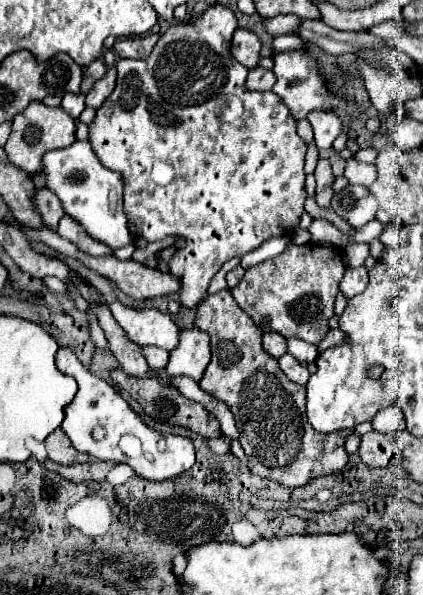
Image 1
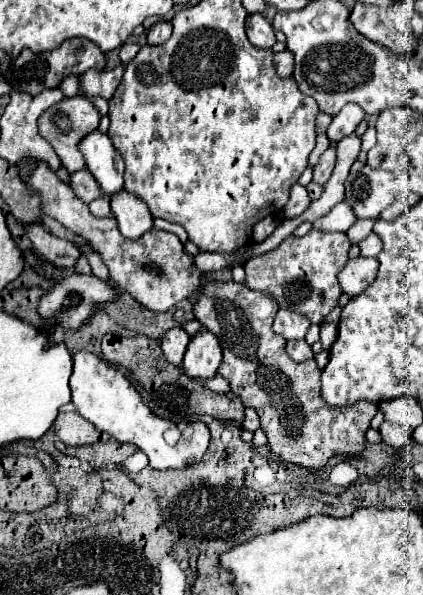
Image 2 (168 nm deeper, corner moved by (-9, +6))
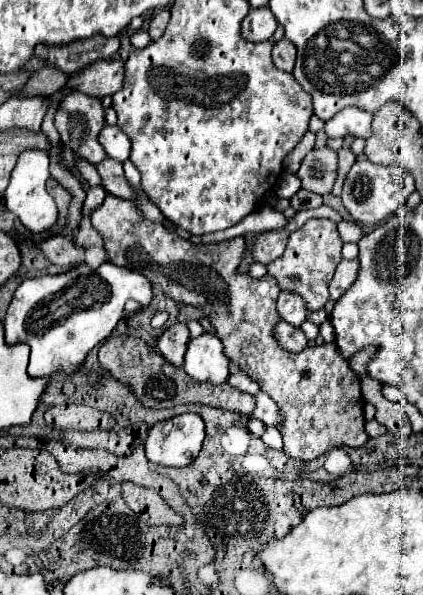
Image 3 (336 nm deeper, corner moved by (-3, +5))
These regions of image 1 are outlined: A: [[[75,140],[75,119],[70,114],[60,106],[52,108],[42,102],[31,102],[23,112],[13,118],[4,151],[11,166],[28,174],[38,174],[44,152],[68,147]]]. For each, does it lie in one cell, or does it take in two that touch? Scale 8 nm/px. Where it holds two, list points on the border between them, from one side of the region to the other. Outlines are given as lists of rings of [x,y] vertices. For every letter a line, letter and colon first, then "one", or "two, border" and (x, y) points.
A: one

